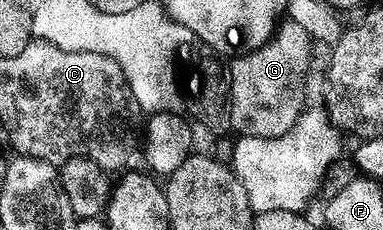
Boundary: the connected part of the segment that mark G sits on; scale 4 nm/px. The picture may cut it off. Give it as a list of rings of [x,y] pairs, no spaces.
[[[287,20],[278,27],[275,37],[260,49],[234,57],[230,61],[233,63],[229,66],[229,74],[227,70],[229,115],[233,130],[238,135],[246,138],[278,138],[302,121],[303,111],[307,106],[304,98],[305,77],[309,74],[309,45],[311,45],[311,39],[303,28],[303,24]]]

